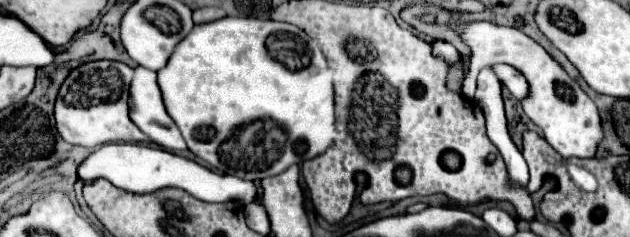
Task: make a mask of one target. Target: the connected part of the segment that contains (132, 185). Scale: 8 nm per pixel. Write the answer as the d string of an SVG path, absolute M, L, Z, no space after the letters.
M108 143L96 149L80 167L78 167L78 177L84 183L90 183L94 179L108 179L112 185L130 191L130 193L152 193L164 187L178 187L190 193L192 197L200 201L210 201L210 203L224 203L227 201L237 201L242 205L252 203L256 197L256 185L252 181L244 181L240 177L232 175L218 175L196 161L188 161L186 157L152 149L148 145L132 145L132 143Z

